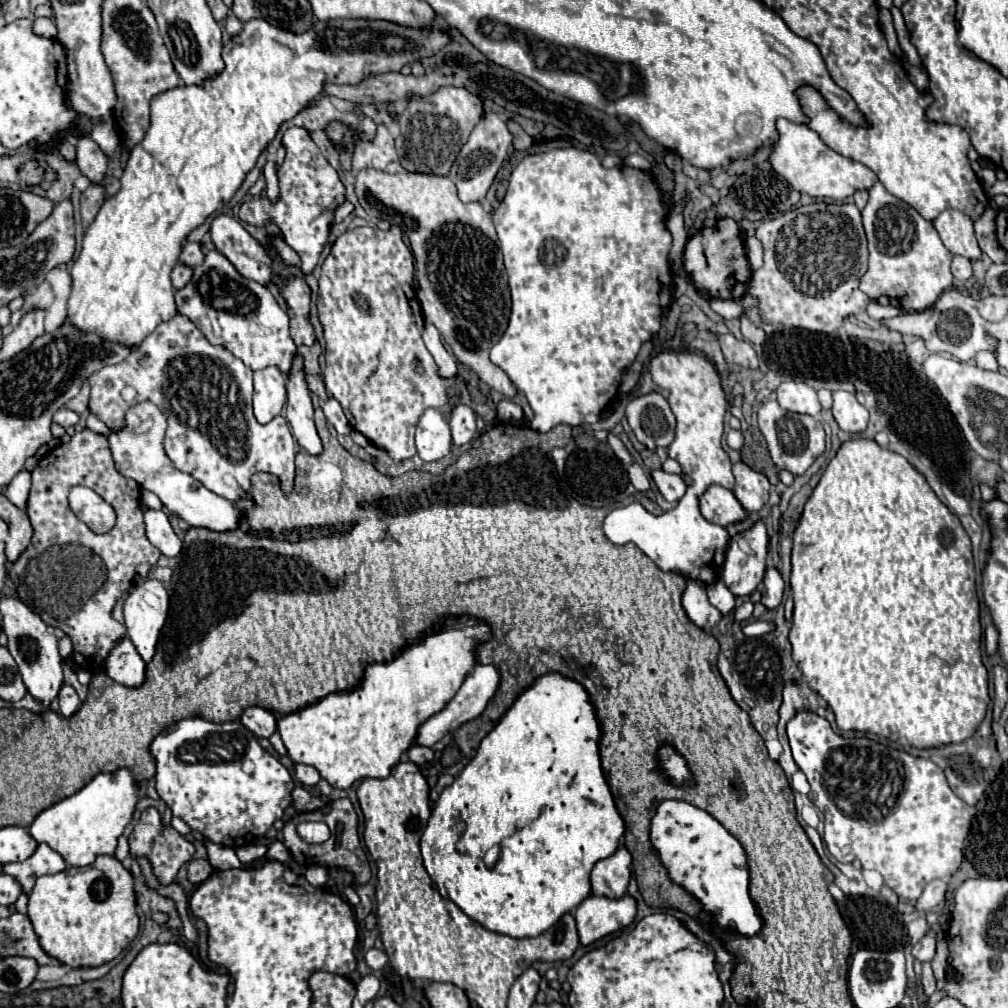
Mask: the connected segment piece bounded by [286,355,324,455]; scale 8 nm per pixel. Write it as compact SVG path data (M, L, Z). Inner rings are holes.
M294 357L294 367L290 371L288 383L288 401L286 401L286 419L290 423L292 435L296 437L298 445L310 453L310 455L320 455L324 451L322 441L316 433L314 427L314 417L312 417L312 401L308 395L308 385L304 379L302 371L302 357Z

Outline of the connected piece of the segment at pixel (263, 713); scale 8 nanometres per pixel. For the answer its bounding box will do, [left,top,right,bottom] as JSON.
[240,707,276,737]

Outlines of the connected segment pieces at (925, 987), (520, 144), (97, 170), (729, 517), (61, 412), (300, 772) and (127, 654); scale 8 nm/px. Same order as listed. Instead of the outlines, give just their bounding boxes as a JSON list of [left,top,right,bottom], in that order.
[[920,963,936,997],[508,121,532,151],[76,137,108,183],[700,485,748,527],[52,407,78,429],[294,765,320,787],[104,637,146,687]]

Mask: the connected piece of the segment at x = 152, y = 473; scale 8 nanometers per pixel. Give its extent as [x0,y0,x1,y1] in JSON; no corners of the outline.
[108,401,246,533]

